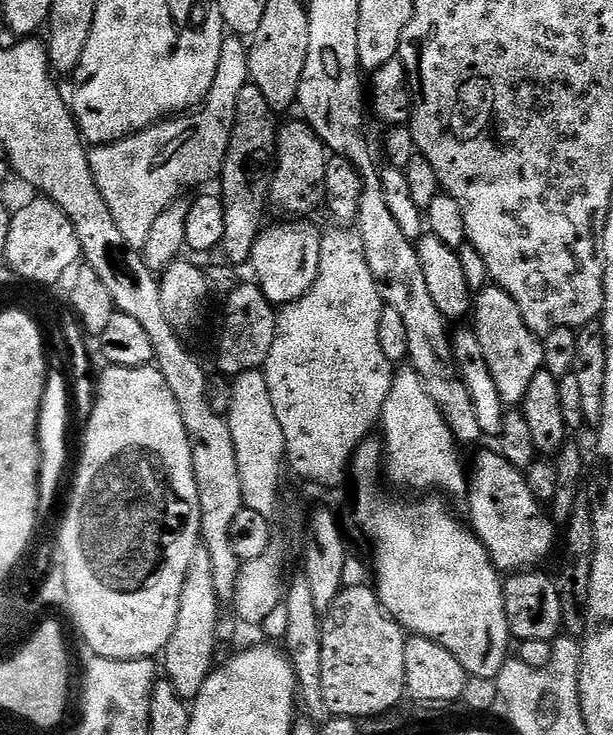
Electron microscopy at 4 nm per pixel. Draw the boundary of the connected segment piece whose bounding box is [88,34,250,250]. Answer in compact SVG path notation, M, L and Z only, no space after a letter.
M235 34L225 35L216 77L202 106L153 124L125 140L115 140L113 144L102 144L89 151L94 182L130 247L144 249L150 226L154 226L166 206L178 199L184 187L192 188L219 177L236 121L238 93L249 83L245 41Z

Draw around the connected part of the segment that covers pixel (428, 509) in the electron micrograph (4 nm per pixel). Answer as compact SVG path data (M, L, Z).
M368 438L356 449L352 463L350 465L350 476L356 479L356 516L360 519L360 528L368 535L368 540L372 543L372 564L374 569L374 587L376 597L382 602L382 606L396 620L397 624L404 629L405 633L413 636L421 636L422 638L432 638L434 642L438 642L438 646L442 646L454 656L458 658L458 662L462 662L462 666L468 671L469 677L477 676L478 678L493 679L500 672L500 668L504 665L505 660L509 659L508 644L510 645L510 633L508 623L504 617L504 585L502 583L501 573L496 571L492 564L492 559L488 557L488 552L482 546L482 542L476 536L476 533L464 528L451 516L450 513L444 512L444 508L436 500L428 500L425 504L399 504L396 500L387 500L380 493L380 480L382 476L382 448L379 443L376 444L374 439Z

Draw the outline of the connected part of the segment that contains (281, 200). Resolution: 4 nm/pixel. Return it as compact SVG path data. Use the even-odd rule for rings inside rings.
M295 119L289 124L281 123L276 133L276 159L268 198L271 207L285 212L285 217L308 218L319 204L321 207L325 203L324 183L330 156L324 143L316 137L316 131L303 119Z

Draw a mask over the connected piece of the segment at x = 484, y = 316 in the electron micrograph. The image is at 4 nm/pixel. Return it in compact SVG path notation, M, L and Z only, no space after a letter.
M486 287L475 293L474 307L470 313L471 320L478 346L482 348L482 358L486 360L486 366L492 373L498 374L496 384L499 388L501 390L527 388L529 374L541 371L544 367L544 346L541 337L525 326L514 301L500 288Z

